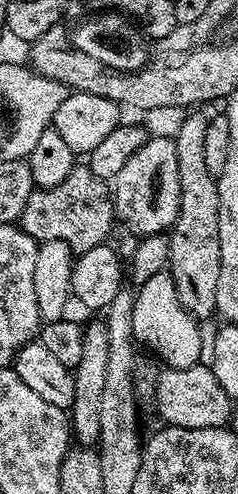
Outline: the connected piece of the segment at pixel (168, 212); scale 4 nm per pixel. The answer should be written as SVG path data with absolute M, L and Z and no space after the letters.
M167 134L146 138L137 153L119 169L111 183L115 215L136 237L168 232L179 213L179 161L175 158L175 145Z

